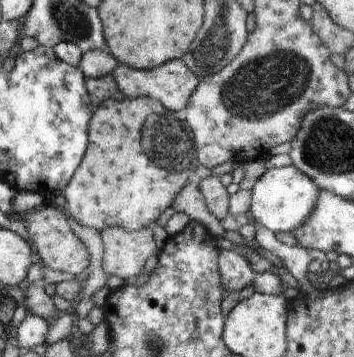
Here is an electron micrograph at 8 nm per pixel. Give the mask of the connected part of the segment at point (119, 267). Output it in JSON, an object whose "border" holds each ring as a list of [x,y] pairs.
{"border":[[[111,227],[102,233],[105,254],[102,269],[107,276],[116,276],[127,280],[131,276],[141,275],[145,262],[155,252],[155,240],[149,228],[127,231],[122,227]]]}

